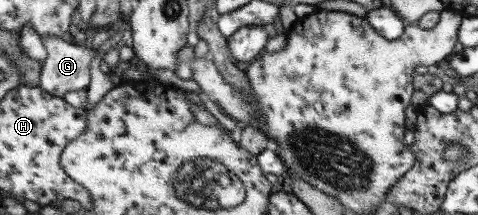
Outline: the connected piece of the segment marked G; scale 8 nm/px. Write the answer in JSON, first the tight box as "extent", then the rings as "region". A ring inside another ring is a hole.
{"extent":[38,37,95,98],"region":[[[58,37],[40,38],[41,43],[48,54],[41,67],[38,85],[50,95],[62,98],[64,93],[76,92],[85,89],[90,83],[88,71],[89,63],[94,57],[95,50],[90,50],[84,46],[64,42]]]}

